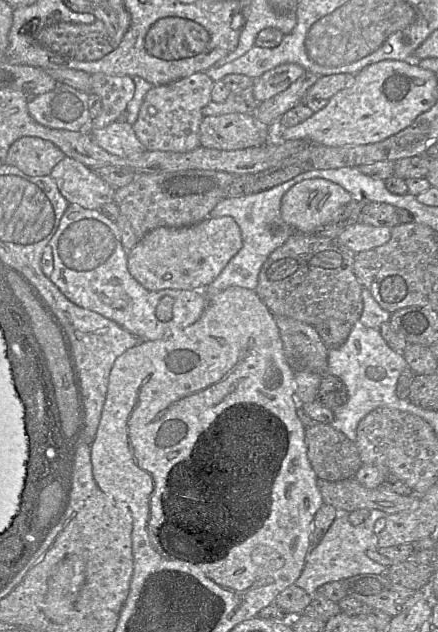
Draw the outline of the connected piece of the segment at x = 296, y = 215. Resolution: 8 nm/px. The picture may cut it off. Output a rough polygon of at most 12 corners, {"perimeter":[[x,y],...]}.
{"perimeter":[[304,180],[283,196],[281,217],[313,235],[352,200],[337,183]]}

